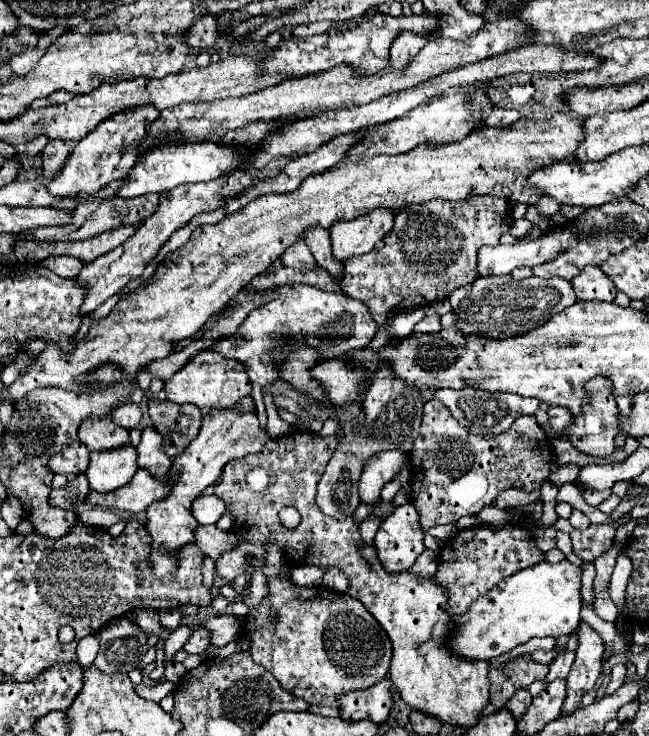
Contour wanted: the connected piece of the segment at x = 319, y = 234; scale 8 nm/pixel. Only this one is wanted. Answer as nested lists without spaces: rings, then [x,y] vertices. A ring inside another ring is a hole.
[[[306,228],[304,232],[304,242],[308,244],[308,248],[312,250],[316,262],[326,268],[334,278],[340,278],[342,276],[342,262],[338,262],[334,256],[332,256],[332,250],[330,250],[330,236],[328,236],[328,230],[326,228]]]

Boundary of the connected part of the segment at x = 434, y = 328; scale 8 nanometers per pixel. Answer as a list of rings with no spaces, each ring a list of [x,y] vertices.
[[[438,314],[424,316],[424,318],[414,326],[414,332],[420,332],[420,334],[438,334],[440,330],[442,330],[442,326],[440,326],[440,316],[438,316]]]

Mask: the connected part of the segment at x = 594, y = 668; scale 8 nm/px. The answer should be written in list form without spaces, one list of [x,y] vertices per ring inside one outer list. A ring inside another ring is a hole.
[[[580,622],[580,628],[576,630],[576,634],[580,638],[580,646],[576,650],[576,660],[570,668],[570,674],[566,678],[568,694],[564,698],[562,716],[570,716],[580,708],[584,692],[590,692],[596,686],[604,664],[602,660],[604,642],[598,636],[598,632],[592,630],[586,622]]]

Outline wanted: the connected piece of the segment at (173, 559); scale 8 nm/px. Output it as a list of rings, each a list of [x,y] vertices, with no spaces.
[[[250,396],[242,398],[234,408],[210,412],[210,416],[202,418],[202,428],[198,436],[188,444],[182,454],[178,454],[178,458],[172,458],[172,468],[166,476],[170,480],[170,496],[156,500],[154,504],[150,504],[150,508],[146,508],[146,530],[152,536],[152,552],[148,556],[152,576],[172,576],[178,570],[178,552],[186,544],[194,542],[194,528],[198,526],[198,522],[190,514],[192,500],[220,478],[222,468],[230,460],[260,452],[268,440],[270,436],[260,428],[258,416],[254,412],[254,400]]]

